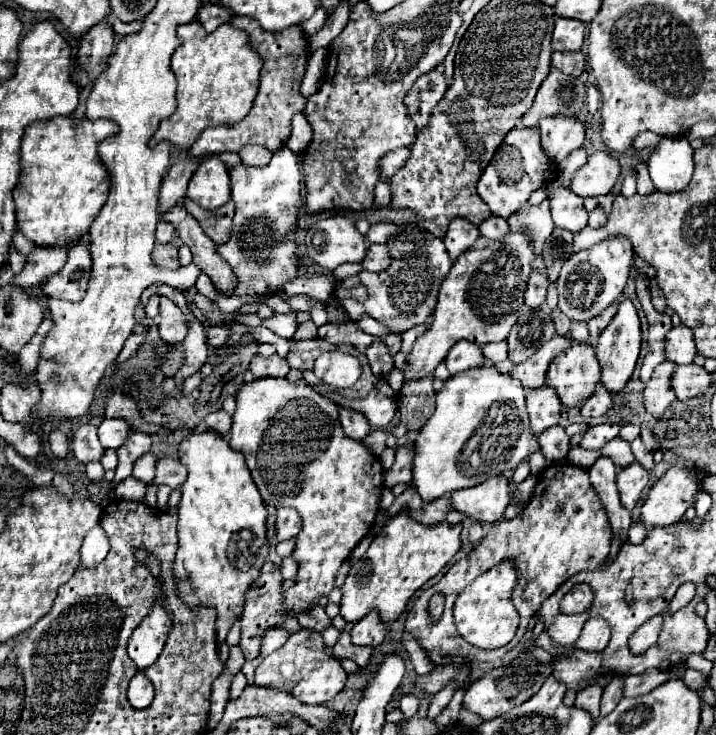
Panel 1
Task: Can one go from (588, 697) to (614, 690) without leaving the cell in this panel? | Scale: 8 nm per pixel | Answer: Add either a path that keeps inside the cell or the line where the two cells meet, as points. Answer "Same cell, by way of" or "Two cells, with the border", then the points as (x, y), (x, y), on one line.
Two cells, with the border (600, 718), (600, 705), (602, 693), (604, 692), (604, 687)

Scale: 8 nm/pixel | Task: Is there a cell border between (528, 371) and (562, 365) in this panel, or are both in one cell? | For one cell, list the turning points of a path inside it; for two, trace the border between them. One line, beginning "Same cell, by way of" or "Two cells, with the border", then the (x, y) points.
Two cells, with the border (546, 383), (546, 373), (553, 358), (569, 349), (570, 345), (574, 344), (574, 341)

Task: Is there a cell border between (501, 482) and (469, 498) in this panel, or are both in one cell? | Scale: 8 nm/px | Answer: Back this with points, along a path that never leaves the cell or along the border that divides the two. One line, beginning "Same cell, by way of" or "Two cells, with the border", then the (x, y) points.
Same cell, by way of (488, 493)

